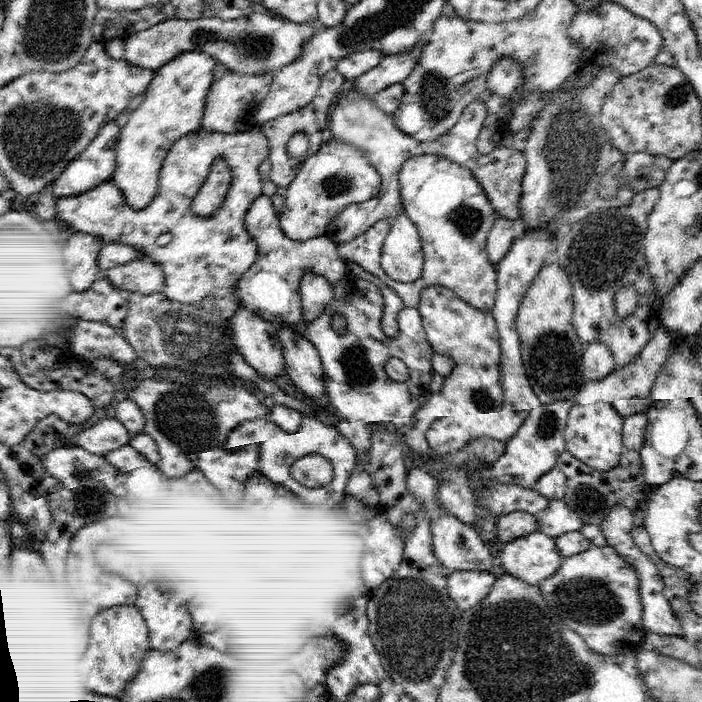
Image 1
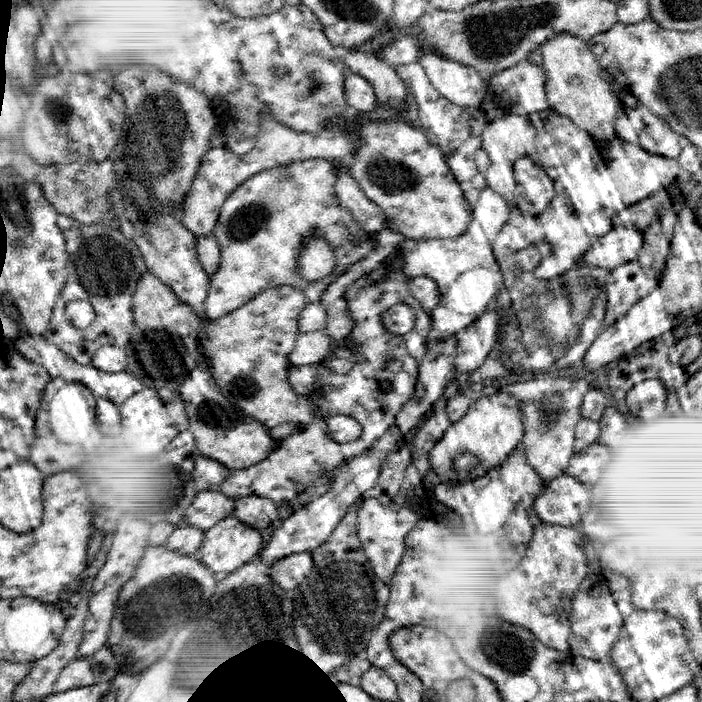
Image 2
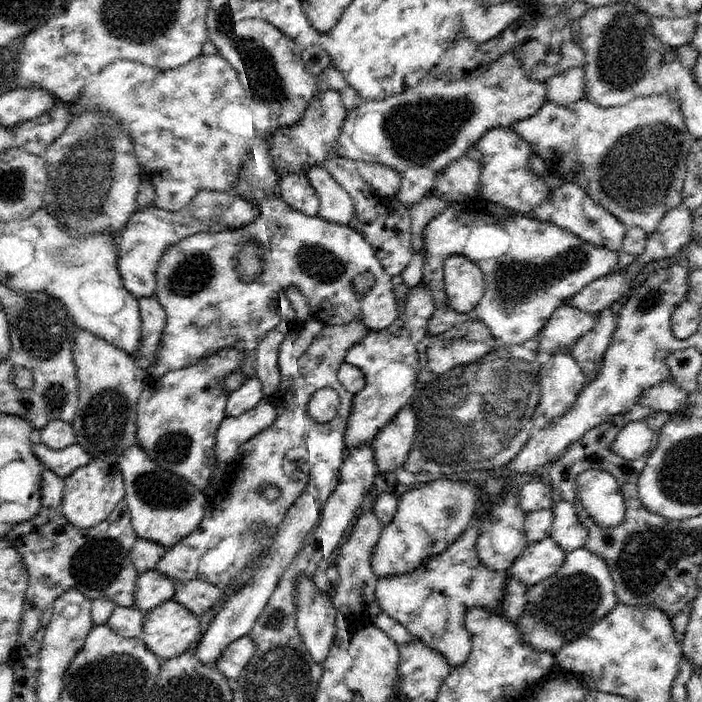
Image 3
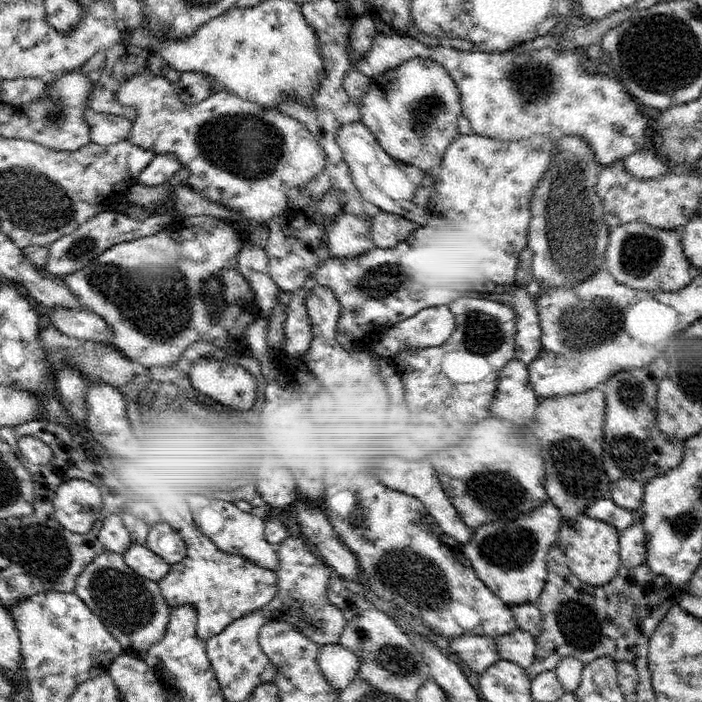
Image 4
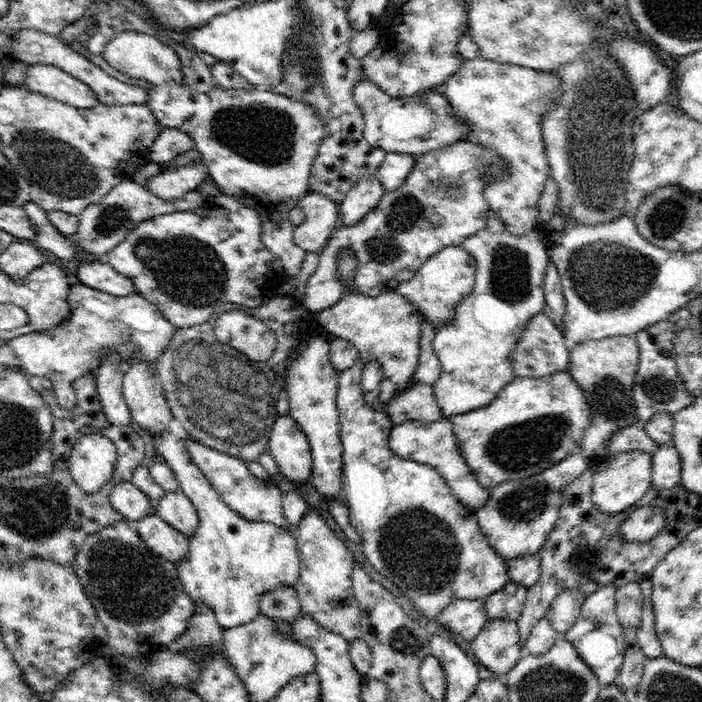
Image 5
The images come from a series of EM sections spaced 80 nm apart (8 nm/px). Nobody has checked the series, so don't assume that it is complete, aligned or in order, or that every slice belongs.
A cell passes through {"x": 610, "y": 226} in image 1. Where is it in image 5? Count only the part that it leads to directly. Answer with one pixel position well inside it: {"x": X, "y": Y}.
{"x": 660, "y": 391}

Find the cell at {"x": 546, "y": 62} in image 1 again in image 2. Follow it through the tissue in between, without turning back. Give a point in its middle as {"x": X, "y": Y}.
{"x": 280, "y": 66}

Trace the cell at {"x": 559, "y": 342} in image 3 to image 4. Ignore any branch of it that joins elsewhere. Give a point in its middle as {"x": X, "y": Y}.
{"x": 86, "y": 326}

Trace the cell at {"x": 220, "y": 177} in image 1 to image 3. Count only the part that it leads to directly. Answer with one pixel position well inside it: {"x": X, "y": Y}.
{"x": 462, "y": 284}

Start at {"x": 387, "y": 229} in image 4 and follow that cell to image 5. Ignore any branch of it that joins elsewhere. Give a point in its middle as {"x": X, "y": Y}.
{"x": 395, "y": 168}

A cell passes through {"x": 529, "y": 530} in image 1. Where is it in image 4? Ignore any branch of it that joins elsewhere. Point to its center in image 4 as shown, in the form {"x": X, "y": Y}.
{"x": 477, "y": 653}

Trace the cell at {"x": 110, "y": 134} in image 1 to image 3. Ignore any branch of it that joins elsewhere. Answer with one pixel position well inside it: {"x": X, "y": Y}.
{"x": 569, "y": 208}

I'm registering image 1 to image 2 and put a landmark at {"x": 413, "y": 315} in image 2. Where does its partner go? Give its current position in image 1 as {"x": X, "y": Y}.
{"x": 327, "y": 320}

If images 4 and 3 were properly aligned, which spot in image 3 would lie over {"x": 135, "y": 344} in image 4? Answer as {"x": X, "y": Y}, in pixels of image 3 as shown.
{"x": 532, "y": 327}

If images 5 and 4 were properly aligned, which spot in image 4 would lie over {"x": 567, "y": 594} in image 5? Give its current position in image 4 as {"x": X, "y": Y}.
{"x": 568, "y": 656}

